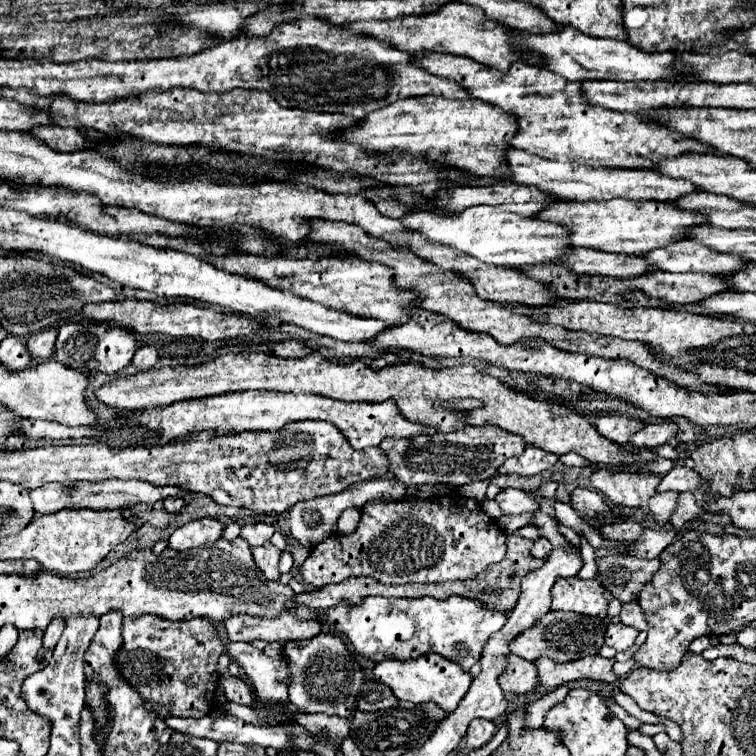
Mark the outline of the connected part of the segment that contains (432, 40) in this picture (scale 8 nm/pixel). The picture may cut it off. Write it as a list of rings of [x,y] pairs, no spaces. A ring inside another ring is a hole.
[[[447,2],[439,6],[437,12],[429,14],[413,14],[403,16],[395,20],[361,20],[361,22],[349,22],[343,24],[343,30],[351,34],[365,34],[379,42],[385,42],[389,46],[395,46],[405,52],[445,52],[445,54],[457,54],[473,58],[481,64],[501,68],[501,72],[507,72],[507,68],[515,60],[523,60],[523,56],[515,56],[511,48],[507,48],[507,32],[503,32],[503,26],[495,20],[487,20],[479,8],[463,2]]]

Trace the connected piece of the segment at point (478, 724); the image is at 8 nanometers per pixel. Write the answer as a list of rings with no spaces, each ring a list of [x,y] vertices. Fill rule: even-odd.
[[[473,720],[465,734],[469,748],[481,748],[495,734],[495,724],[491,720]]]

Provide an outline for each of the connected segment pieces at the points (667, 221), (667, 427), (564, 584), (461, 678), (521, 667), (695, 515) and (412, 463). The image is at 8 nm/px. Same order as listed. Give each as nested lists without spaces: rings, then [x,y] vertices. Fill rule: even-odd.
[[[607,200],[607,202],[551,202],[533,218],[543,222],[555,222],[571,230],[569,242],[575,246],[595,248],[603,252],[619,254],[643,254],[655,248],[663,248],[685,236],[687,226],[699,226],[705,222],[697,212],[679,210],[673,204],[659,204],[653,200]]]
[[[647,424],[643,430],[635,432],[631,438],[629,438],[629,444],[633,446],[649,446],[649,448],[655,448],[655,446],[661,446],[665,442],[669,442],[669,438],[673,438],[677,432],[677,426],[675,424]]]
[[[559,578],[551,590],[551,610],[577,612],[585,616],[601,616],[607,610],[605,588],[597,580]]]
[[[427,654],[427,656],[419,656],[419,658],[411,658],[411,660],[385,658],[385,660],[377,662],[371,668],[371,672],[373,672],[373,680],[389,686],[399,700],[409,700],[413,704],[433,700],[447,714],[457,708],[457,704],[467,694],[469,684],[471,684],[469,672],[463,672],[455,662],[443,660],[443,656],[435,656],[435,654]]]
[[[507,656],[507,668],[499,676],[499,686],[505,692],[525,694],[537,688],[537,672],[533,662],[523,660],[519,656]]]
[[[683,492],[679,494],[679,508],[675,510],[671,524],[673,528],[679,530],[689,522],[701,522],[701,516],[699,516],[699,506],[695,504],[695,496],[691,496],[691,492]]]
[[[463,426],[453,432],[435,432],[411,438],[385,438],[379,450],[389,460],[389,474],[403,484],[447,484],[465,486],[475,480],[491,478],[511,456],[519,456],[519,436],[493,426]]]

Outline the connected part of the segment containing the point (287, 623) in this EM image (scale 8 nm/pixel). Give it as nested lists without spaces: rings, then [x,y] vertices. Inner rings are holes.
[[[237,614],[225,620],[225,630],[229,640],[237,642],[289,642],[289,640],[307,640],[321,632],[321,624],[315,620],[295,620],[295,616],[277,616],[277,618],[255,618],[247,614]]]

